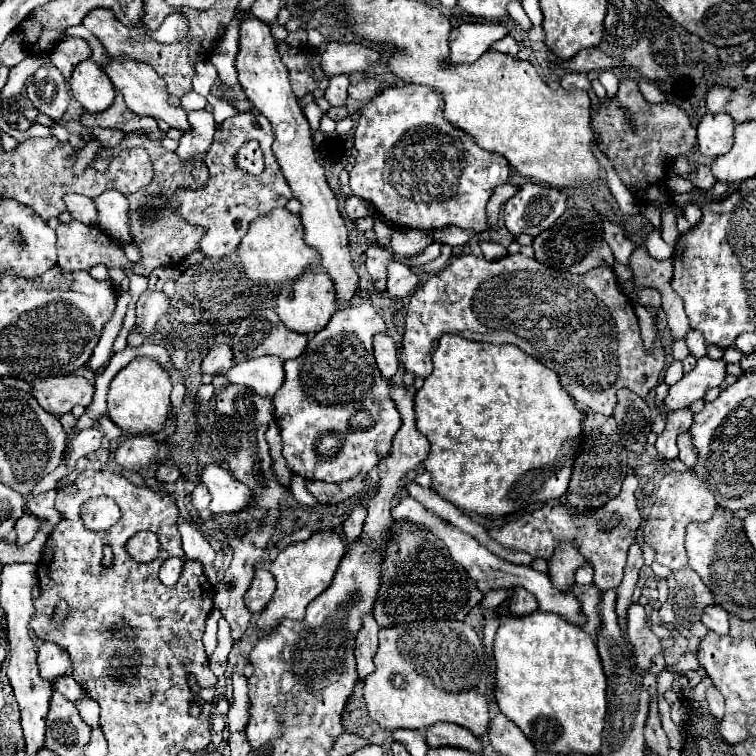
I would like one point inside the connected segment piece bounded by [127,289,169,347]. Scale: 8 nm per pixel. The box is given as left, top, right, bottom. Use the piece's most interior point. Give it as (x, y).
(151, 305)

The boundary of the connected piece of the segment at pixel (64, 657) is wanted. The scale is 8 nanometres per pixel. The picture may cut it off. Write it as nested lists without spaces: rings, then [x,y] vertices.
[[[41,643],[39,647],[39,659],[37,659],[41,677],[47,681],[53,681],[55,677],[61,677],[65,673],[71,671],[71,663],[69,663],[69,653],[65,653],[61,647],[57,647],[55,643]]]

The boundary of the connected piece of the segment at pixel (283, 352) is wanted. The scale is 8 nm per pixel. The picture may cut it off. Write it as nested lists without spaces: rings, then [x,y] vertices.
[[[269,289],[269,295],[265,295],[265,301],[263,301],[263,307],[255,307],[251,315],[243,315],[243,319],[239,321],[239,327],[233,335],[233,341],[231,341],[231,347],[233,347],[233,355],[235,355],[235,363],[241,363],[241,361],[249,361],[249,359],[257,359],[261,355],[277,355],[281,357],[283,361],[285,359],[295,359],[303,353],[303,349],[307,347],[307,335],[297,335],[295,331],[289,331],[279,315],[275,313],[275,299],[273,299],[273,291]]]

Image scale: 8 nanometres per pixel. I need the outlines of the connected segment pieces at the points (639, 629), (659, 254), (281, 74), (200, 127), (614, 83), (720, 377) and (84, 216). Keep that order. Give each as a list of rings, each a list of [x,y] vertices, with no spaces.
[[[633,603],[627,613],[627,637],[635,649],[635,661],[637,665],[647,673],[651,665],[651,657],[661,651],[659,637],[653,635],[653,631],[647,625],[647,613],[645,607],[639,603]]]
[[[653,229],[645,241],[647,245],[647,251],[651,257],[663,261],[663,259],[669,259],[673,253],[671,253],[671,247],[661,239],[661,229]]]
[[[245,13],[241,19],[241,37],[239,37],[239,55],[235,61],[237,73],[241,87],[247,95],[247,99],[253,103],[253,107],[265,115],[273,127],[273,153],[275,159],[293,191],[293,197],[301,203],[301,223],[305,229],[305,243],[317,249],[321,257],[323,269],[329,273],[329,277],[335,283],[337,289],[337,307],[343,307],[345,303],[351,301],[351,297],[359,289],[359,277],[353,269],[353,259],[347,249],[349,239],[347,239],[347,227],[345,219],[339,213],[339,205],[335,199],[335,193],[329,189],[323,167],[315,161],[315,151],[313,151],[313,133],[311,127],[303,115],[303,109],[297,103],[297,97],[291,91],[289,85],[289,75],[285,65],[279,59],[279,53],[275,49],[275,39],[271,37],[269,27],[253,17],[251,13]]]
[[[205,109],[189,111],[189,121],[191,121],[191,129],[189,129],[189,133],[185,133],[179,139],[177,155],[181,159],[199,159],[201,161],[211,147],[217,127],[215,127],[213,115]]]
[[[605,71],[605,73],[599,75],[599,81],[601,81],[603,87],[607,89],[607,95],[609,95],[611,99],[615,99],[615,97],[617,97],[617,89],[619,89],[619,79],[617,79],[617,75],[615,75],[613,71]]]
[[[701,357],[691,373],[685,373],[681,381],[669,387],[665,405],[671,411],[689,407],[693,401],[703,399],[707,389],[719,387],[725,381],[725,375],[727,375],[727,363],[723,359],[713,361],[709,357]]]
[[[69,193],[69,195],[65,195],[63,201],[65,201],[67,211],[71,213],[71,217],[75,221],[81,221],[85,225],[95,225],[97,223],[97,211],[95,211],[95,205],[93,205],[93,201],[89,197]]]

